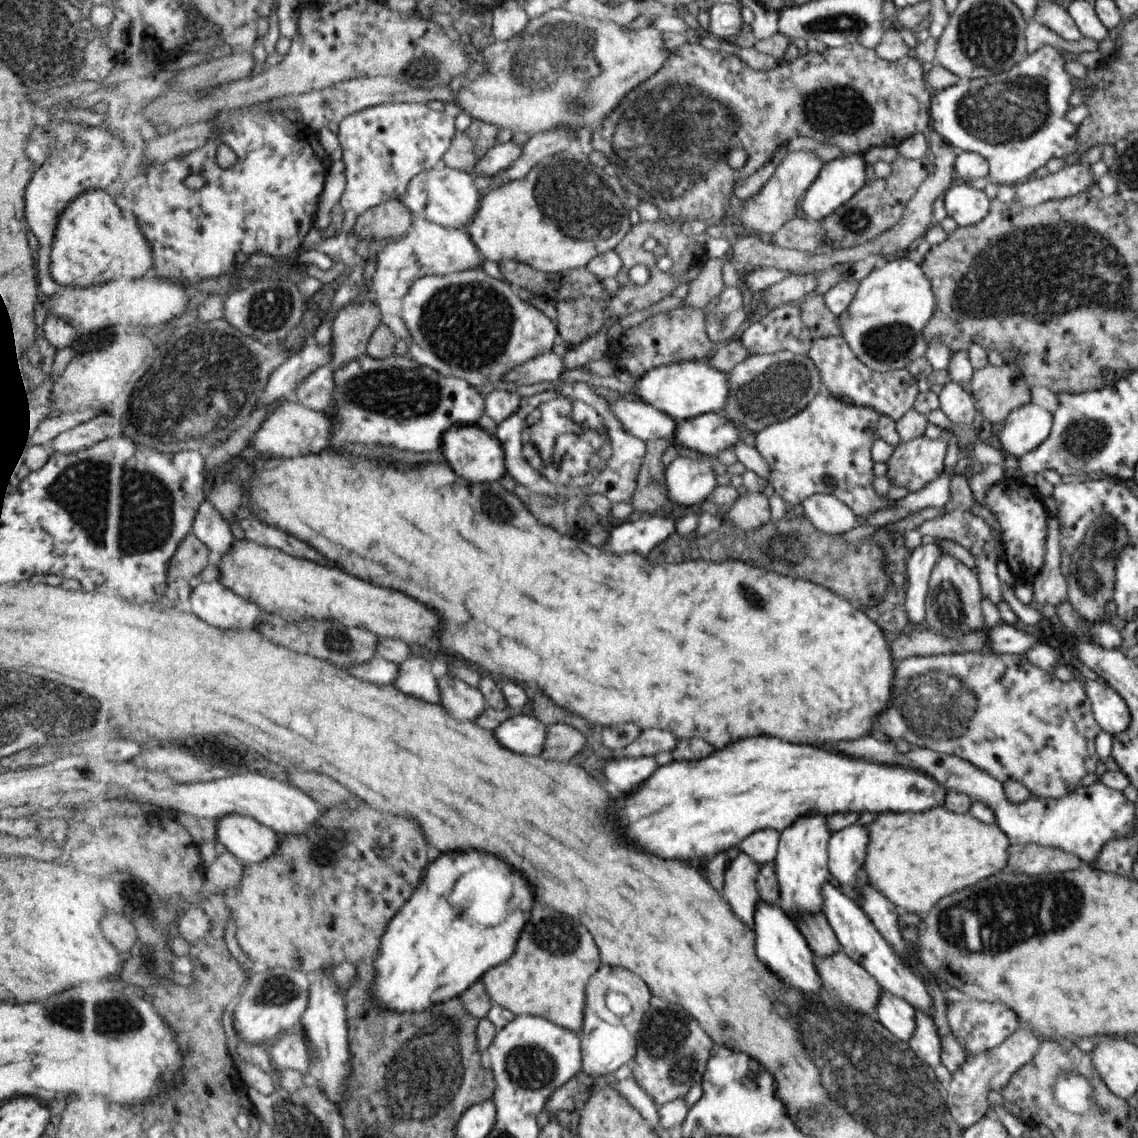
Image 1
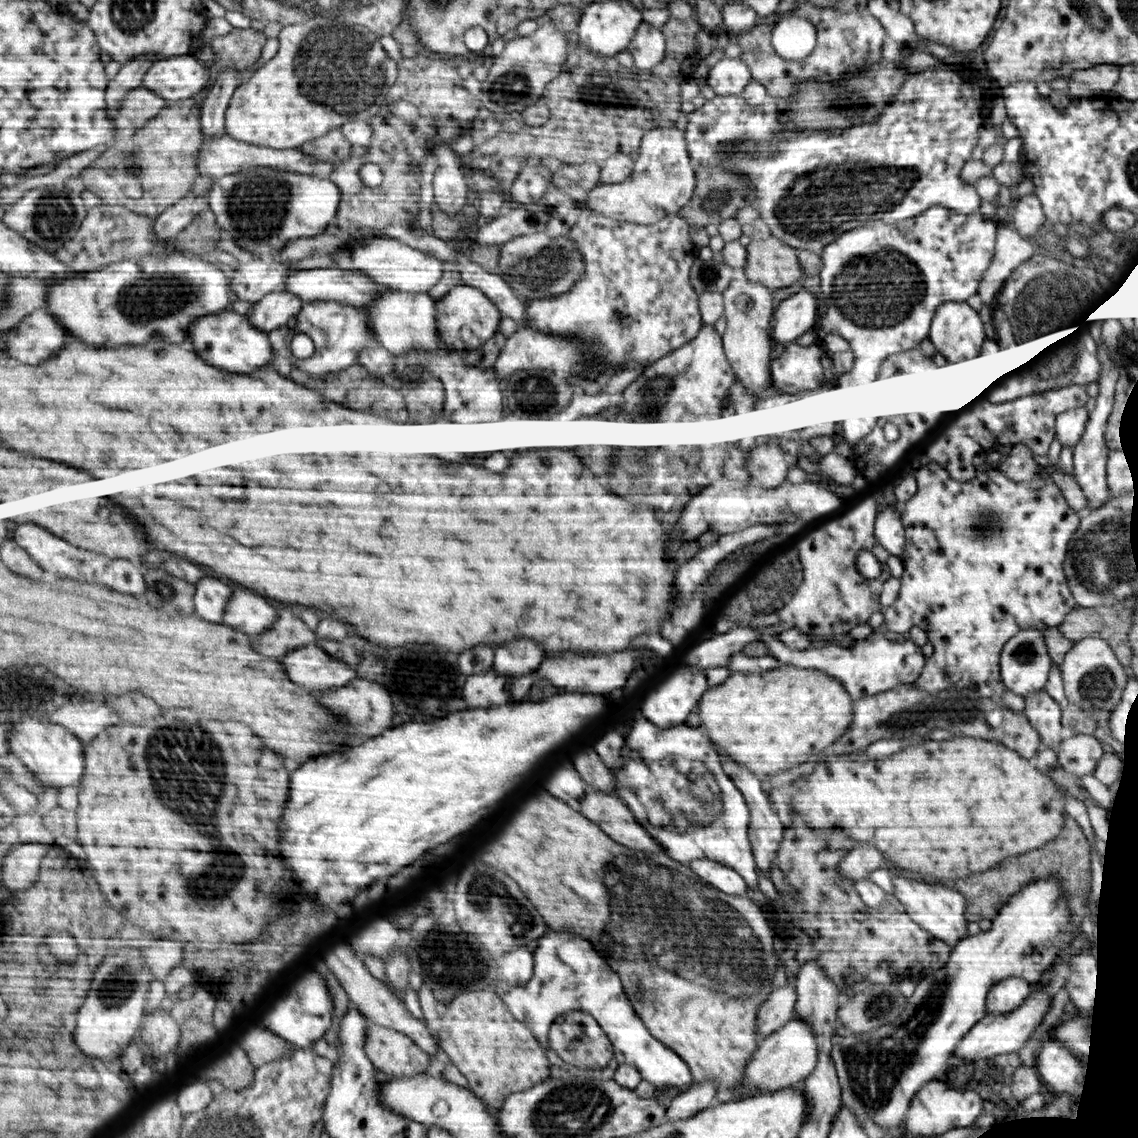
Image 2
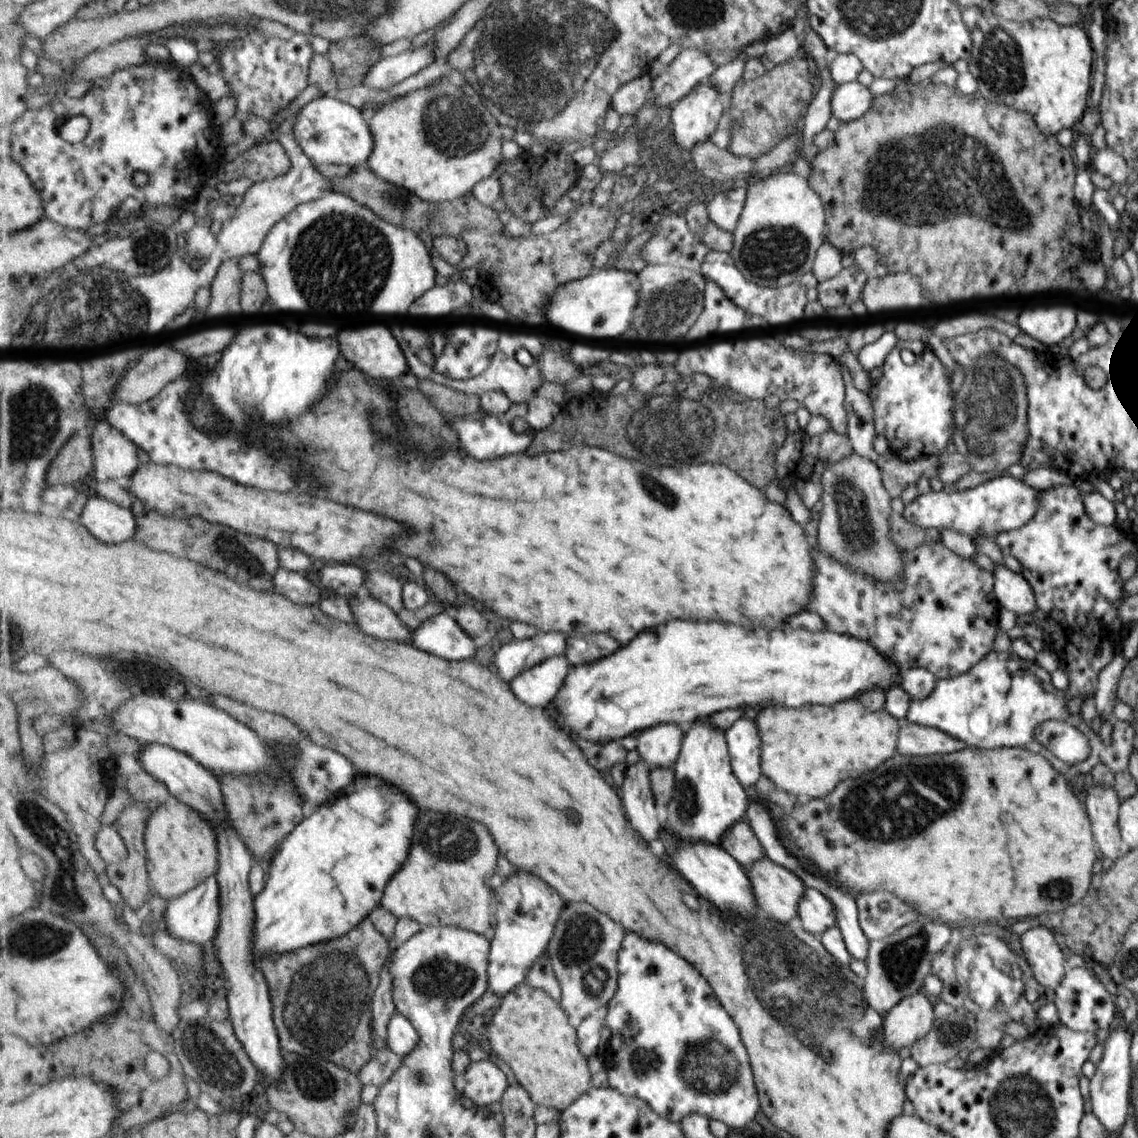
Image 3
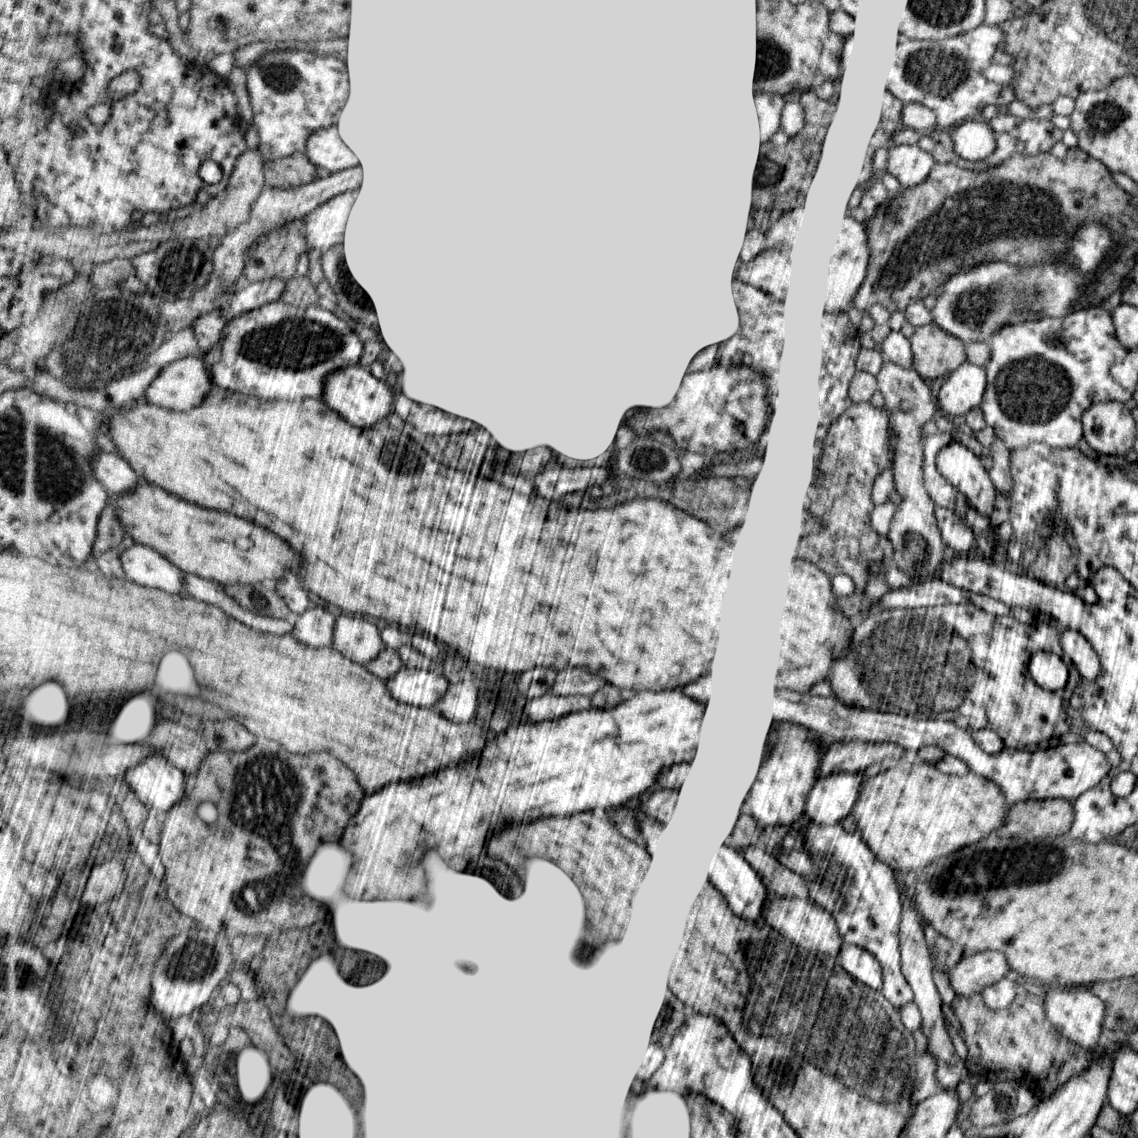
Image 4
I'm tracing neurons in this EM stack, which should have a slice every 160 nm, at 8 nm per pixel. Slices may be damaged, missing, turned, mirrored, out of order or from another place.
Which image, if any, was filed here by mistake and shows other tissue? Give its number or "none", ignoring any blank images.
none

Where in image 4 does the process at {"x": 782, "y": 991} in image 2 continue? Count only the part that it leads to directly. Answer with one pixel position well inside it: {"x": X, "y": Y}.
{"x": 925, "y": 1084}

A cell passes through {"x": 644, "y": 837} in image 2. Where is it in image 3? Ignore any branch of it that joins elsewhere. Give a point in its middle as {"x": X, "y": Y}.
{"x": 777, "y": 890}

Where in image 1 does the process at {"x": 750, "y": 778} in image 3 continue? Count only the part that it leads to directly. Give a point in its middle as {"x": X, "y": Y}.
{"x": 849, "y": 849}

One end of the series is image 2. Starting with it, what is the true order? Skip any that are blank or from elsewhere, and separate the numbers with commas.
2, 4, 1, 3

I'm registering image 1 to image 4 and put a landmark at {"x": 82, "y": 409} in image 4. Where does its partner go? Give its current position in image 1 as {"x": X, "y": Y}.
{"x": 169, "y": 450}

